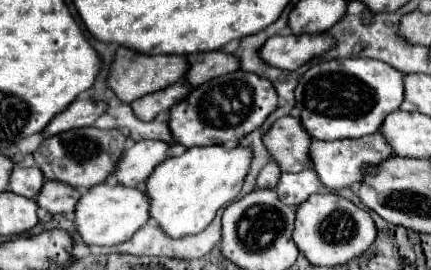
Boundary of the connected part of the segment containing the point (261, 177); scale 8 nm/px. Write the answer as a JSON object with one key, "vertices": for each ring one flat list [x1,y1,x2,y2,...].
{"vertices":[[270,161,270,163,258,173,258,177,256,177,256,187,258,187,258,189,266,189,266,187,274,189,278,177,280,177,280,169,278,169,276,163]]}

